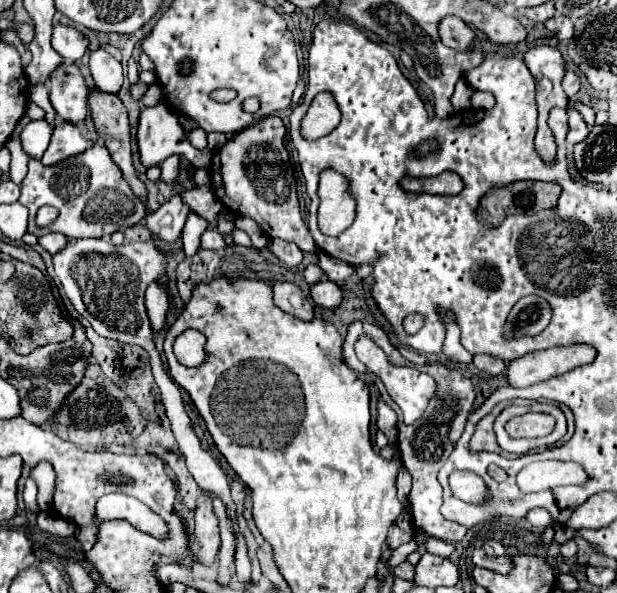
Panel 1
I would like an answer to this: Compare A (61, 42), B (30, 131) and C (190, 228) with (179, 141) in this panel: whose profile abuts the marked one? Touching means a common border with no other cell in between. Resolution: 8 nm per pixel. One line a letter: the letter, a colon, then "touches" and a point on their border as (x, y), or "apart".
A: apart
B: apart
C: apart

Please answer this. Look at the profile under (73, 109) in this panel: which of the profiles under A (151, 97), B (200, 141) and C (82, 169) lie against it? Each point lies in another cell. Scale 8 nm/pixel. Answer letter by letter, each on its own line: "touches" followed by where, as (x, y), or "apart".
A: apart
B: apart
C: apart

